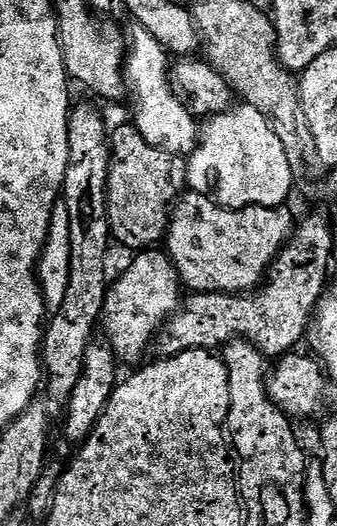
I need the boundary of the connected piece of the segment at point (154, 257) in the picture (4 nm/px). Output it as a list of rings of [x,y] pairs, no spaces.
[[[142,251],[135,257],[138,258],[119,275],[118,282],[107,288],[100,322],[101,332],[106,332],[105,340],[122,363],[140,360],[142,352],[149,345],[151,348],[156,334],[173,318],[184,301],[184,286],[165,252]]]

